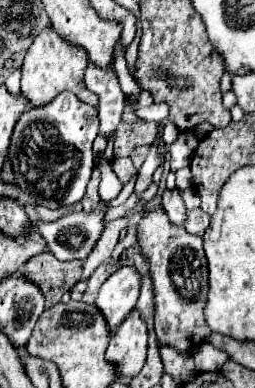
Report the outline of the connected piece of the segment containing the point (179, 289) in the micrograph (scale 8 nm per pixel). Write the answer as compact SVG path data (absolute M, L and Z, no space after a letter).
M163 209L145 211L137 223L137 243L149 261L155 301L155 333L161 345L171 345L177 351L195 349L211 329L203 319L203 303L207 293L207 257L199 235L187 233L169 221Z

